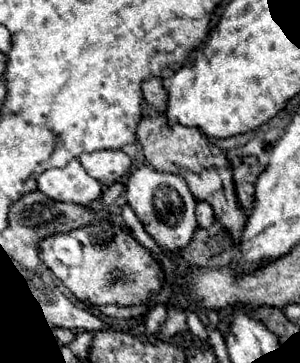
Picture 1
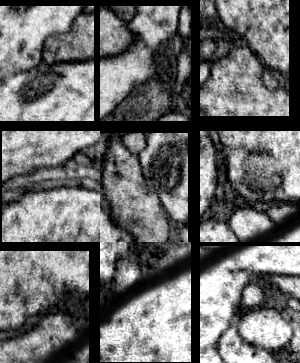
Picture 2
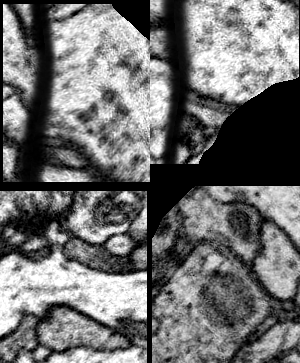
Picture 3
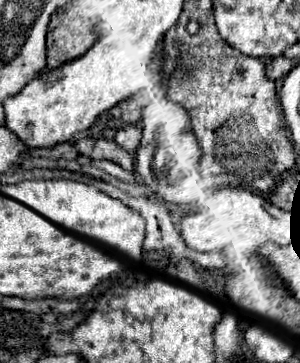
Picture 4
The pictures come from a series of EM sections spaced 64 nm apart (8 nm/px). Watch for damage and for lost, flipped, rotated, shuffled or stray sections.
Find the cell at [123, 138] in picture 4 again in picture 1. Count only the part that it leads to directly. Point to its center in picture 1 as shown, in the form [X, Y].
[204, 216]

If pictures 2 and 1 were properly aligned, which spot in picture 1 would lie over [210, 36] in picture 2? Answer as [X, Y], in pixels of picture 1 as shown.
[177, 323]

